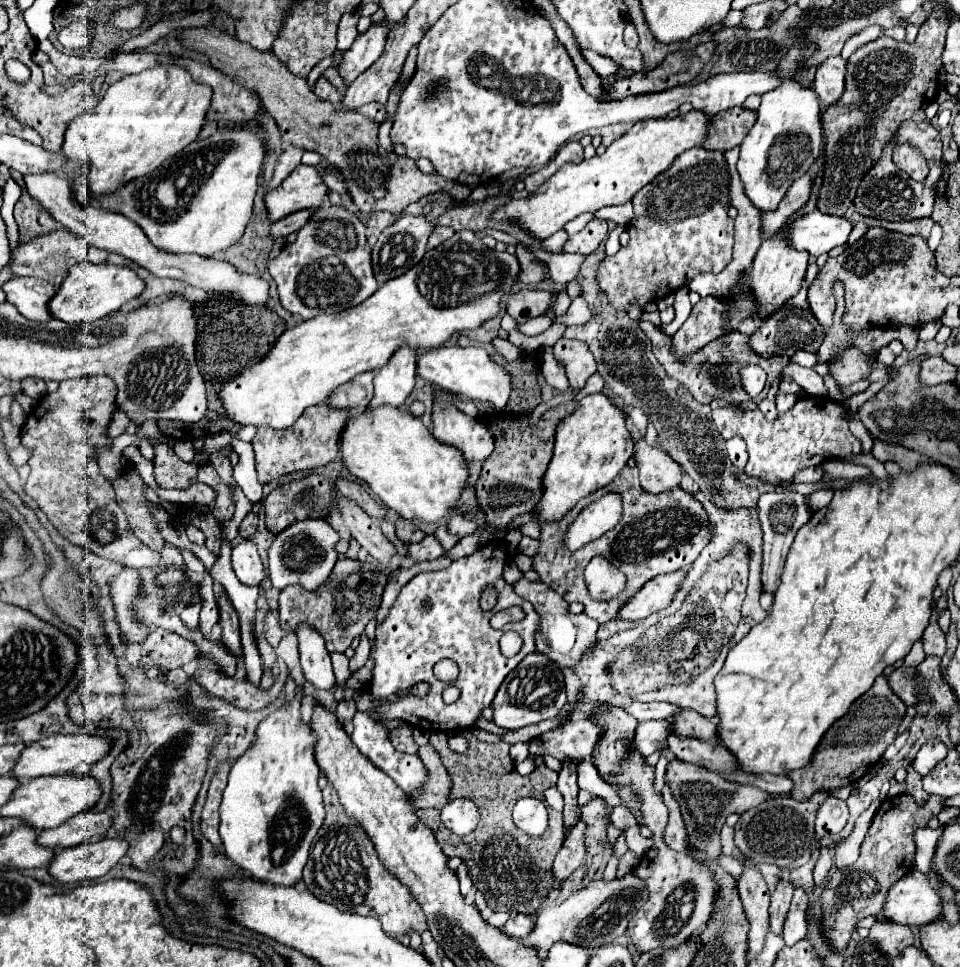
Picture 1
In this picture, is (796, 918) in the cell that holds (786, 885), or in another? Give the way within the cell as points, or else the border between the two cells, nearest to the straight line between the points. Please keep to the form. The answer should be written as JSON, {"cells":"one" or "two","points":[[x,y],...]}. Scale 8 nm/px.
{"cells":"two","points":[[781,935],[782,928],[784,927],[784,922],[786,921],[786,914],[788,914],[788,910],[793,898],[793,893],[796,891],[797,888]]}

